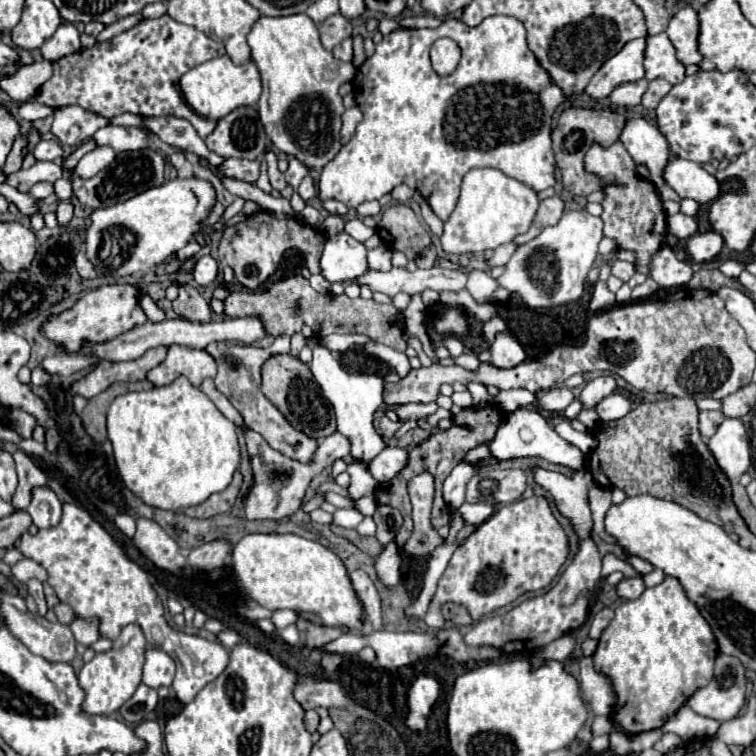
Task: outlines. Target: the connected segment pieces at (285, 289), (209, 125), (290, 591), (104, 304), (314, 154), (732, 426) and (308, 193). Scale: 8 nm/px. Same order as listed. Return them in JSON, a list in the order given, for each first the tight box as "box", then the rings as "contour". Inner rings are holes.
[{"box":[225,276,405,352],"contour":[[[291,276],[291,278],[285,278],[285,280],[279,280],[275,282],[269,290],[265,292],[231,292],[227,298],[225,298],[225,316],[231,316],[231,314],[263,314],[265,320],[269,320],[269,334],[271,336],[279,336],[281,332],[285,332],[287,336],[295,334],[295,332],[301,332],[301,326],[309,326],[315,334],[315,338],[323,338],[331,332],[341,332],[341,334],[365,334],[385,346],[391,346],[399,352],[405,350],[405,340],[403,340],[403,322],[401,322],[401,312],[393,306],[393,304],[377,304],[375,300],[363,300],[363,298],[347,298],[345,294],[343,296],[333,296],[333,294],[319,294],[315,292],[311,286],[309,286],[309,280],[305,280],[303,276]]]},{"box":[35,16,225,138],"contour":[[[171,16],[157,20],[143,20],[135,28],[113,36],[107,42],[97,42],[93,48],[69,54],[53,64],[53,76],[35,94],[35,100],[51,108],[77,104],[89,112],[105,118],[119,116],[125,112],[139,116],[175,116],[185,118],[193,124],[201,138],[209,136],[215,128],[215,120],[197,116],[183,100],[177,88],[177,80],[193,66],[203,64],[211,58],[223,56],[225,48],[195,30],[193,26],[181,24]]]},{"box":[231,534,363,630],"contour":[[[247,534],[235,544],[231,560],[241,586],[261,606],[269,610],[289,608],[305,620],[311,618],[311,622],[331,628],[363,630],[363,606],[353,590],[347,568],[323,544],[297,534]]]},{"box":[41,284,147,354],"contour":[[[111,284],[83,294],[73,308],[63,310],[61,314],[49,316],[47,322],[41,324],[41,332],[45,334],[45,338],[55,342],[61,352],[77,354],[81,352],[81,340],[101,344],[145,322],[147,322],[147,316],[139,306],[139,292],[131,284]]]},{"box":[247,14,355,170],"contour":[[[307,14],[283,18],[261,16],[247,40],[263,82],[259,116],[269,140],[287,156],[297,156],[307,168],[323,170],[341,150],[339,128],[345,108],[339,86],[355,76],[353,64],[333,58],[321,46],[317,26]]]},{"box":[707,418,751,482],"contour":[[[725,418],[713,438],[707,440],[717,464],[729,476],[731,482],[737,482],[751,466],[751,452],[745,426],[739,418]]]},{"box":[297,174,317,202],"contour":[[[307,174],[305,178],[303,178],[303,182],[301,182],[301,186],[297,188],[297,192],[299,192],[299,196],[307,202],[307,200],[311,200],[315,194],[317,194],[317,190],[315,190],[315,182],[313,182],[313,178]]]}]

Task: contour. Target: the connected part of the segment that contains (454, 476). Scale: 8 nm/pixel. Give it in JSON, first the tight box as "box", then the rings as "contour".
{"box":[442,462,479,510],"contour":[[[461,462],[461,464],[455,466],[455,470],[451,470],[451,474],[447,476],[447,480],[443,483],[442,490],[443,499],[449,504],[449,508],[455,510],[455,508],[459,508],[465,502],[467,482],[477,472],[479,472],[479,466],[473,466],[469,462]]]}

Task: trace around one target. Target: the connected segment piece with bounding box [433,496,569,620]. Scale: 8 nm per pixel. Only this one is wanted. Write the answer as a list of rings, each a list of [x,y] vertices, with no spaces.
[[[545,496],[517,500],[513,504],[501,506],[459,544],[439,580],[433,604],[463,604],[471,618],[479,620],[481,616],[511,604],[525,592],[547,588],[557,576],[559,568],[565,564],[567,556],[569,538],[553,516],[549,500]]]

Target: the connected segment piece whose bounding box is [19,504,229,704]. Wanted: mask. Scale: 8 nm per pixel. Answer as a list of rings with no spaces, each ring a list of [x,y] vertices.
[[[63,504],[61,522],[53,528],[39,530],[35,536],[25,532],[21,536],[19,550],[47,570],[49,584],[57,592],[59,600],[69,604],[79,618],[101,618],[99,630],[103,638],[115,640],[121,628],[127,624],[139,624],[149,644],[171,654],[177,662],[177,674],[171,688],[183,704],[189,704],[205,684],[213,682],[227,668],[229,652],[219,642],[177,632],[165,622],[161,600],[151,588],[147,572],[125,556],[121,545],[89,516],[87,510],[75,504]]]

